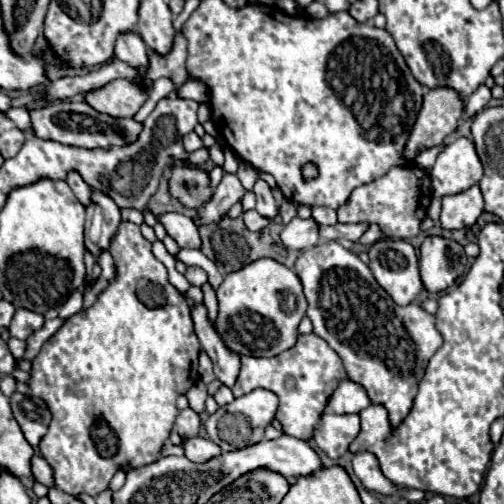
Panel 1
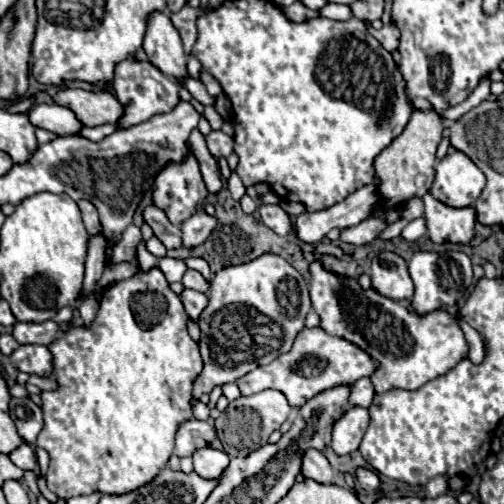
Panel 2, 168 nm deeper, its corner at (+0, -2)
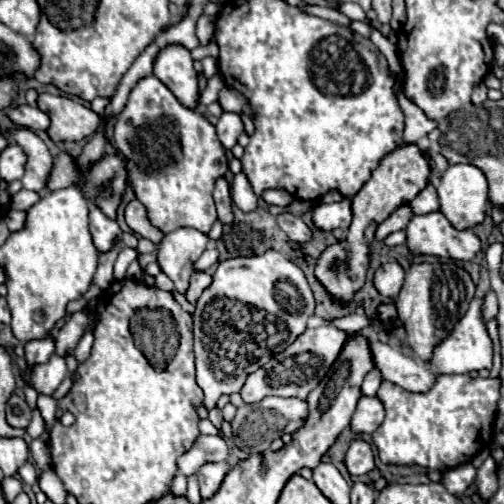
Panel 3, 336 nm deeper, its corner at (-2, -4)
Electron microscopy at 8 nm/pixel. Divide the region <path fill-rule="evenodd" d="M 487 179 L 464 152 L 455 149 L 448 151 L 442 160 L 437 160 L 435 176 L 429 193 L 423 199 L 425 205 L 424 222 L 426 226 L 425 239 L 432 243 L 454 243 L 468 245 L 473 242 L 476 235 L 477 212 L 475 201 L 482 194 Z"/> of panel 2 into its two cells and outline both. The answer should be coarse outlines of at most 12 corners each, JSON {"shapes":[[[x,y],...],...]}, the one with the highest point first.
{"shapes":[[[464,152],[437,160],[429,193],[473,208],[487,179]],[[426,193],[425,239],[468,245],[475,208],[453,208]]]}

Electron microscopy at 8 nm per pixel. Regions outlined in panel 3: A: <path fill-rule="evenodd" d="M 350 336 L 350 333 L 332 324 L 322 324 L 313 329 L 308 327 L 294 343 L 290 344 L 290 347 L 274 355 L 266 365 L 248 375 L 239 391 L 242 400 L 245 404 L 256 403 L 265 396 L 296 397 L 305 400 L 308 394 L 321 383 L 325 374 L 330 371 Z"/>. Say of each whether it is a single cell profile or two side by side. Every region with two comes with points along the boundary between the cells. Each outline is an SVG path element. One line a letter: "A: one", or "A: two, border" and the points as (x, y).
A: one

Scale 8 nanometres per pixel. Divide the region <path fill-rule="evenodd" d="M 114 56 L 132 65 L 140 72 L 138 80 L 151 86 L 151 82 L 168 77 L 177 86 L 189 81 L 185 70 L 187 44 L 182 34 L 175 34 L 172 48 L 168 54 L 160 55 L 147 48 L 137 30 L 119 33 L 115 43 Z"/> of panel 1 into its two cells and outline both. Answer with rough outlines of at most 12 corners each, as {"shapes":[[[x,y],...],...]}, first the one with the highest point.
{"shapes":[[[137,30],[119,33],[114,56],[136,67],[144,75],[147,46]],[[175,34],[168,54],[147,48],[145,78],[168,77],[177,86],[189,81],[187,44]]]}

